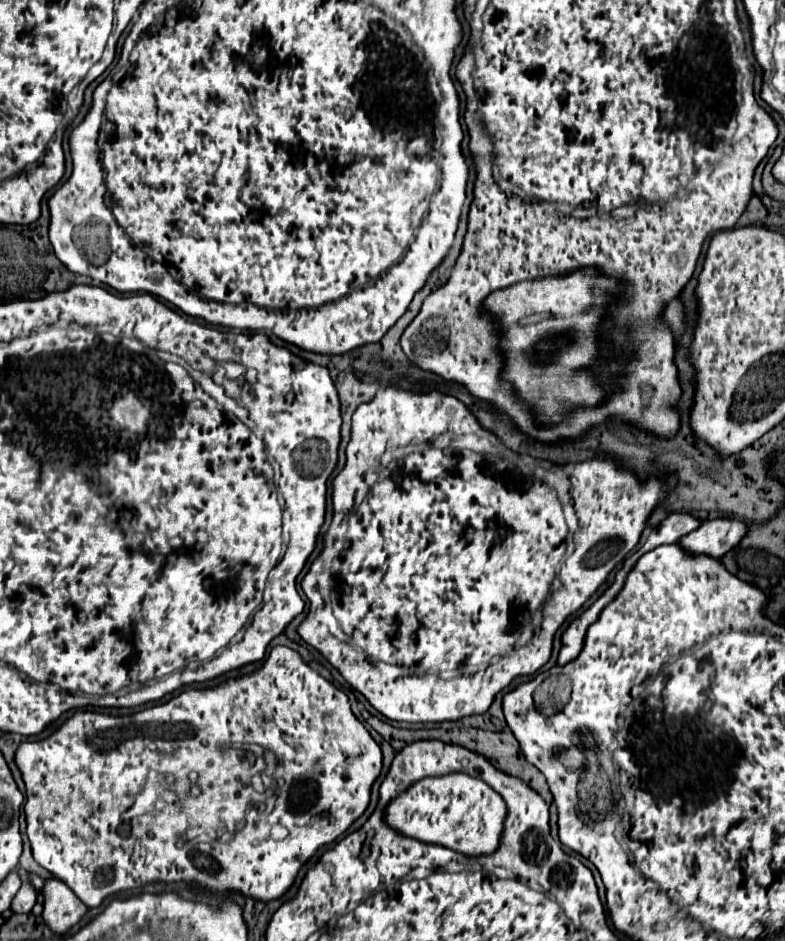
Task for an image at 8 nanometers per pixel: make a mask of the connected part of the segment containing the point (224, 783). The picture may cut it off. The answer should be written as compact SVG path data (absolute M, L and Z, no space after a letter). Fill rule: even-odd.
M273 647L263 667L247 677L229 679L229 683L215 689L187 689L171 701L147 707L137 715L111 717L93 711L77 711L53 733L51 739L23 743L17 749L15 761L26 788L26 833L31 841L33 857L41 867L67 883L87 907L99 907L103 897L125 889L141 889L159 881L159 877L163 877L163 883L185 881L193 889L207 887L213 893L241 891L259 901L279 899L293 885L301 865L307 863L319 847L343 835L349 825L363 815L369 805L371 785L381 773L381 749L353 715L347 695L327 679L321 679L321 675L289 647ZM147 739L155 739L159 749L167 749L169 754L161 757L159 753L149 751ZM225 741L255 743L277 753L281 763L273 795L260 794L253 789L251 771L243 765L243 759L235 749L225 755L217 749L217 745ZM149 769L160 774L175 774L176 782L169 788L178 795L178 802L167 805L160 813L147 813L123 821L123 813L133 805L135 795L143 791ZM190 771L199 774L201 794L197 797L189 795L187 775ZM171 805L175 807L173 817L171 813L165 813ZM273 823L287 827L289 835L281 841L271 839L269 829ZM99 875L109 875L109 889L95 887L97 883L93 881L99 881Z

